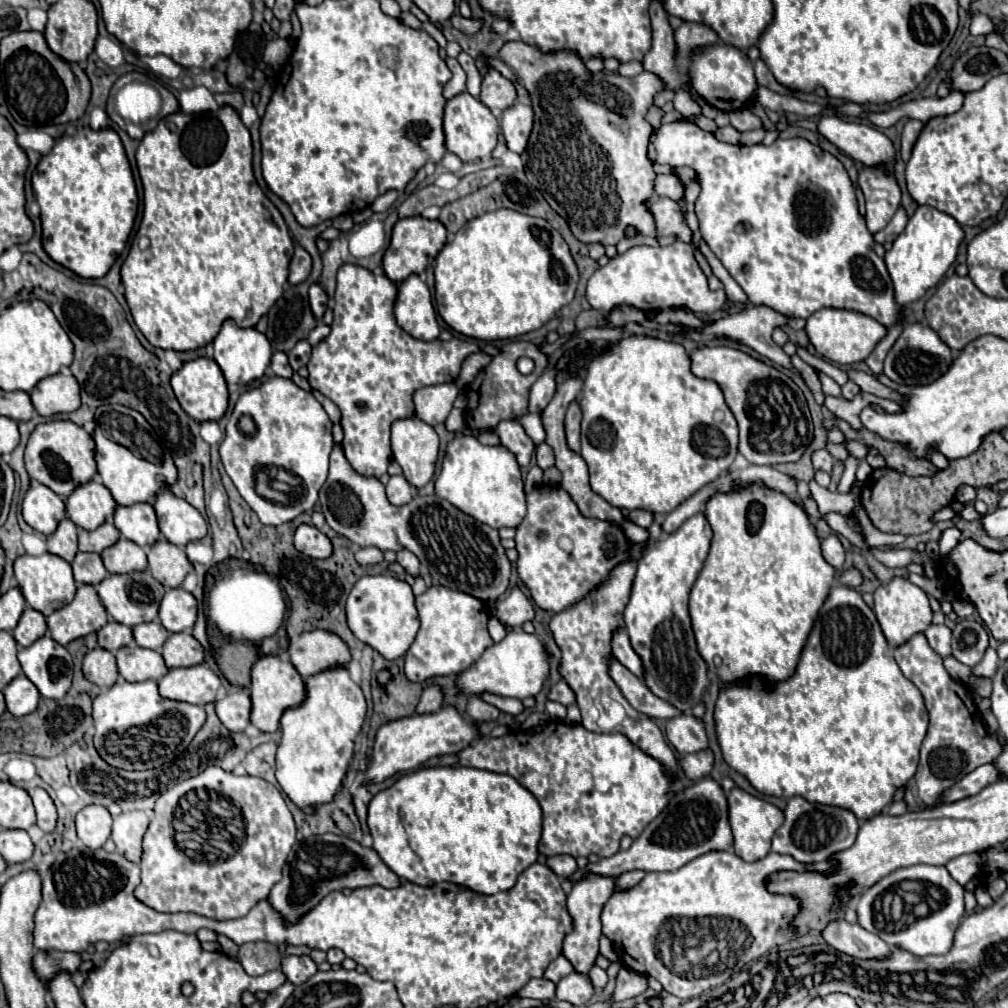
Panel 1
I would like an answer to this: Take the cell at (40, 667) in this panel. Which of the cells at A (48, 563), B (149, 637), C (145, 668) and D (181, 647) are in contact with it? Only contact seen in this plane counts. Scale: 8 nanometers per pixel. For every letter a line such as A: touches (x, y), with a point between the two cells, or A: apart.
A: apart
B: apart
C: apart
D: apart

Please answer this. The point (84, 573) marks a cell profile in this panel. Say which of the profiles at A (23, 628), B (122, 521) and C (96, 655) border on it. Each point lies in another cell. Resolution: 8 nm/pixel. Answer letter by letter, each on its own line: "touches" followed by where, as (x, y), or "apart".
A: apart
B: apart
C: apart

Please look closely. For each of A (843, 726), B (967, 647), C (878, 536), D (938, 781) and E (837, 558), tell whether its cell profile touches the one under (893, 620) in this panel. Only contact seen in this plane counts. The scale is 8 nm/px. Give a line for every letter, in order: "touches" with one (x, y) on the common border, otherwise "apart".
A: touches (881, 629)
B: apart
C: apart
D: touches (908, 639)
E: apart

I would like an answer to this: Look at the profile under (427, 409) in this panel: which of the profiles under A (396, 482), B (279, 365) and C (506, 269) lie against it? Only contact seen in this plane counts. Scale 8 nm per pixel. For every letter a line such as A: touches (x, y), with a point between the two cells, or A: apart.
A: apart
B: apart
C: apart

